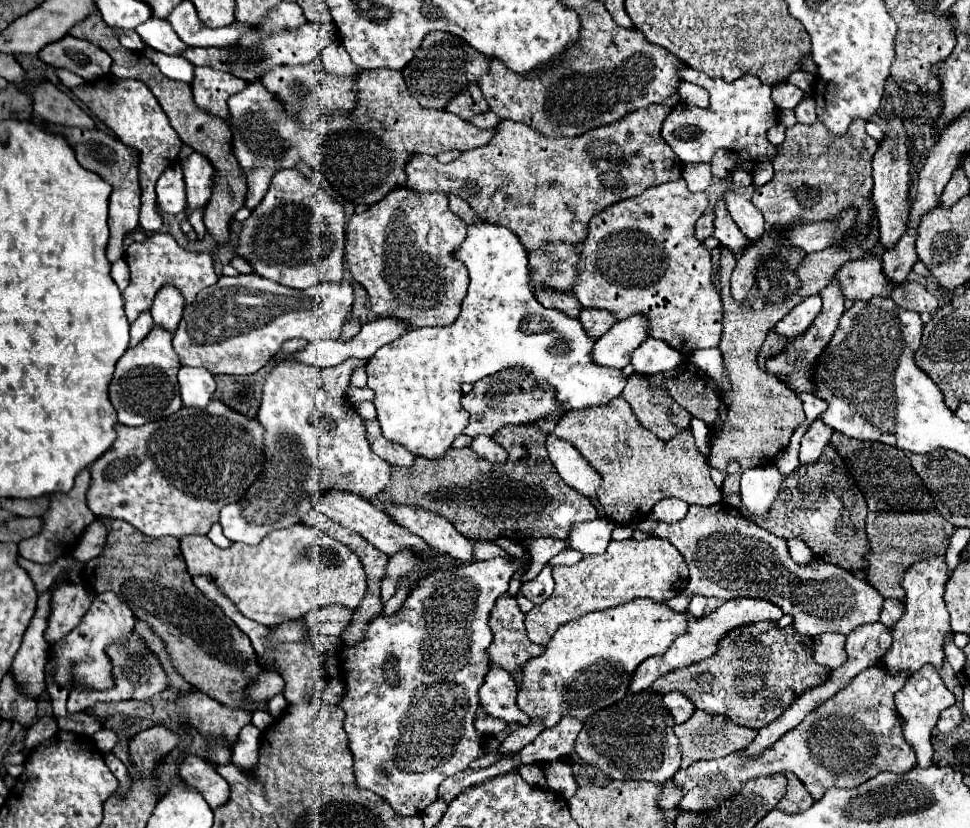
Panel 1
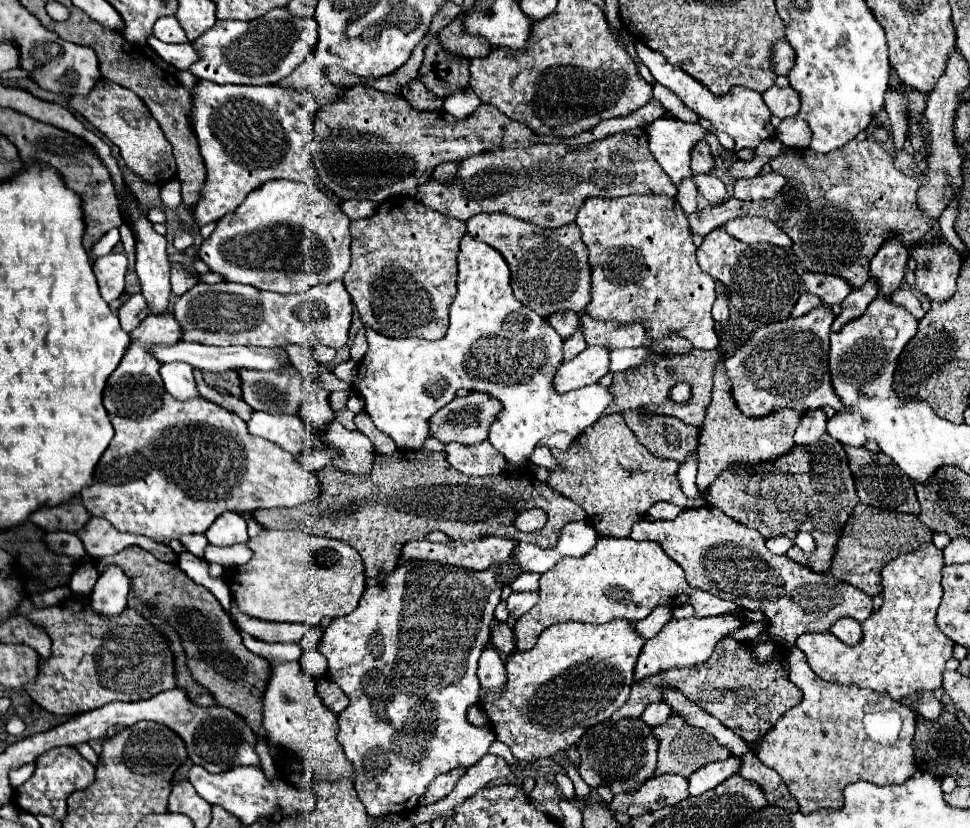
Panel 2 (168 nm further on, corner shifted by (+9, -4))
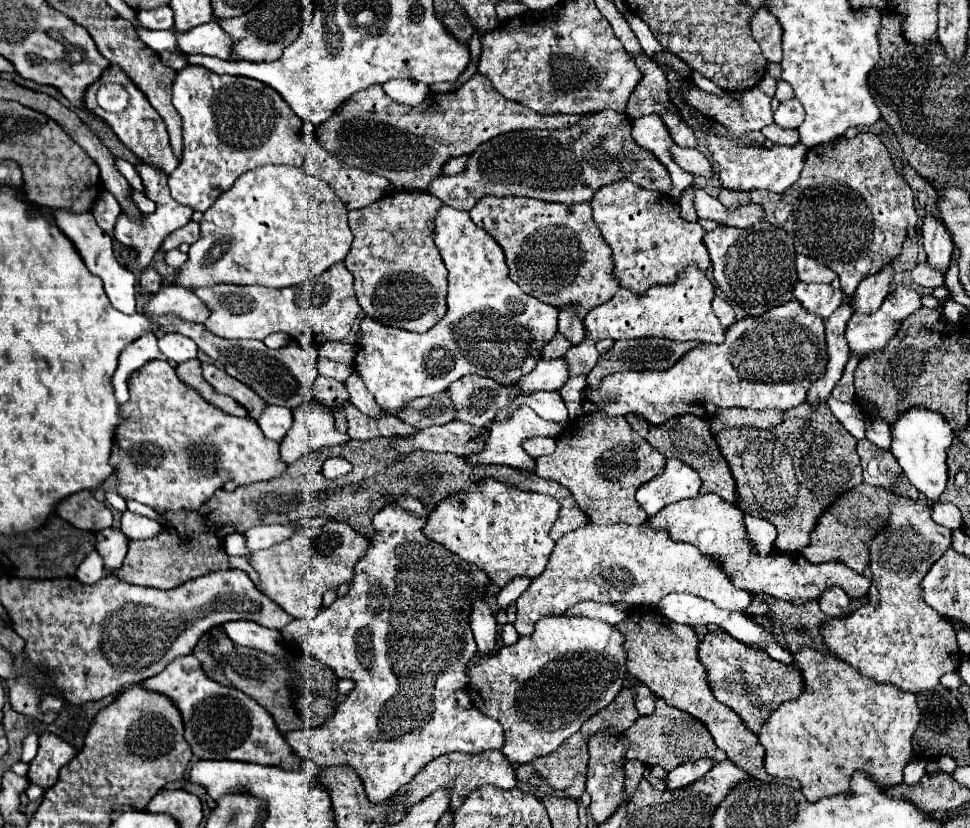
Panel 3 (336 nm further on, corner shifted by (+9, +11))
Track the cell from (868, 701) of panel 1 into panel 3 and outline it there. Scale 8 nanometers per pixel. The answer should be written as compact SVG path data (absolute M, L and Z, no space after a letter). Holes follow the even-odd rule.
M803 647L793 655L801 667L805 693L797 701L787 701L777 711L771 713L767 725L759 733L759 741L765 747L765 769L773 777L793 777L799 779L801 791L809 801L819 801L821 797L845 795L849 793L849 781L855 771L867 773L879 787L895 787L903 783L903 767L911 761L911 737L919 723L919 707L915 695L901 691L897 685L877 683L849 663L833 661L833 657L821 657L821 653Z

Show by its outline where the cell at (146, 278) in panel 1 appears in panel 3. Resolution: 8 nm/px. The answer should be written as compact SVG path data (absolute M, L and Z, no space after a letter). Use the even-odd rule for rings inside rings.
M103 189L101 197L95 201L91 213L95 215L97 225L99 225L105 233L111 233L111 231L113 231L113 225L117 223L117 213L121 213L121 205L119 205L119 201L113 197L111 191Z

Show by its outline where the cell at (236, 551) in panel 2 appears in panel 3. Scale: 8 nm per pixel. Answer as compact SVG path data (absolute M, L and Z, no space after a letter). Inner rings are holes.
M261 525L261 527L253 527L245 533L247 539L247 547L251 551L259 551L259 549L269 549L275 543L281 543L285 539L289 539L293 535L295 527L291 525Z

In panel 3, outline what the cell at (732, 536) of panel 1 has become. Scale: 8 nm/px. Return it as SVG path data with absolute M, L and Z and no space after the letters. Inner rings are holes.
M709 493L709 495L699 495L695 499L685 499L679 503L671 503L663 507L655 517L647 519L645 525L649 527L659 527L667 529L669 535L677 541L693 543L697 549L703 553L709 553L715 557L725 573L729 573L729 579L733 585L751 591L751 593L767 593L771 597L789 601L793 605L801 605L811 599L819 599L823 589L827 587L841 587L851 599L859 599L867 595L871 587L871 579L849 569L847 565L839 561L829 561L829 563L809 563L805 557L797 553L769 553L765 557L757 557L753 553L753 547L749 545L745 525L743 525L743 511L735 505L729 505L727 501L721 501L721 497Z

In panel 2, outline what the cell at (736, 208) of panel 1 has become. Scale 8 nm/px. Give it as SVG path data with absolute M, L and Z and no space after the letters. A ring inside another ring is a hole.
M711 174L693 176L693 178L695 178L695 182L697 182L699 192L701 192L711 204L721 204L721 202L723 202L727 190L725 190L725 184L723 184L719 178L715 178L715 176L711 176Z

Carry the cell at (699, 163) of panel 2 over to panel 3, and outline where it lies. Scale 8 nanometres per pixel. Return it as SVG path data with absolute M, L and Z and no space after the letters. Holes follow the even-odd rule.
M641 51L639 55L631 55L631 59L635 61L635 65L639 67L639 71L641 71L641 81L637 83L637 87L633 89L633 93L631 93L631 97L629 97L629 101L627 101L627 111L625 111L625 115L627 117L631 117L631 119L637 119L637 117L643 117L643 115L653 115L653 113L657 113L661 119L663 119L663 123L667 125L667 129L669 129L669 135L673 137L673 141L677 143L677 145L681 145L681 147L695 147L695 135L693 135L693 131L691 131L691 127L681 119L681 115L677 113L677 109L671 105L671 101L669 101L669 95L667 95L667 77L665 77L665 73L657 67L657 65L653 65L651 63L651 59L647 57L647 53L645 51Z

